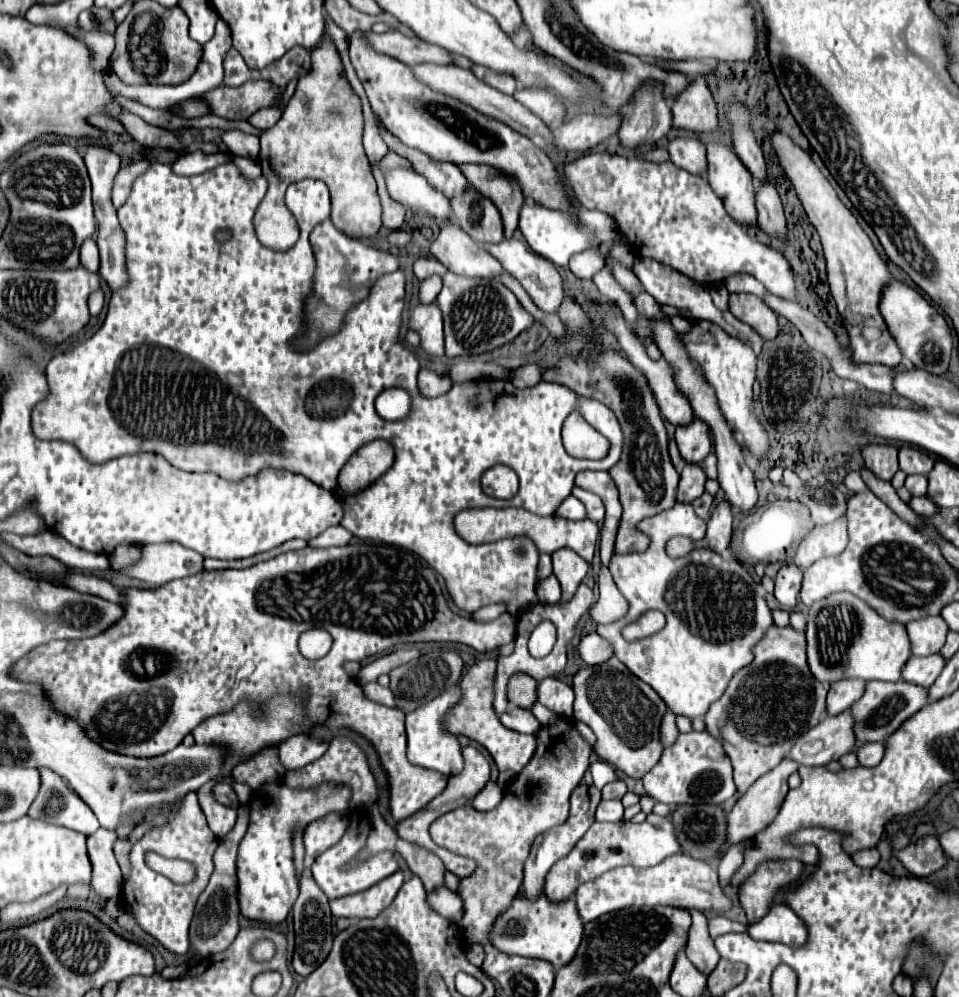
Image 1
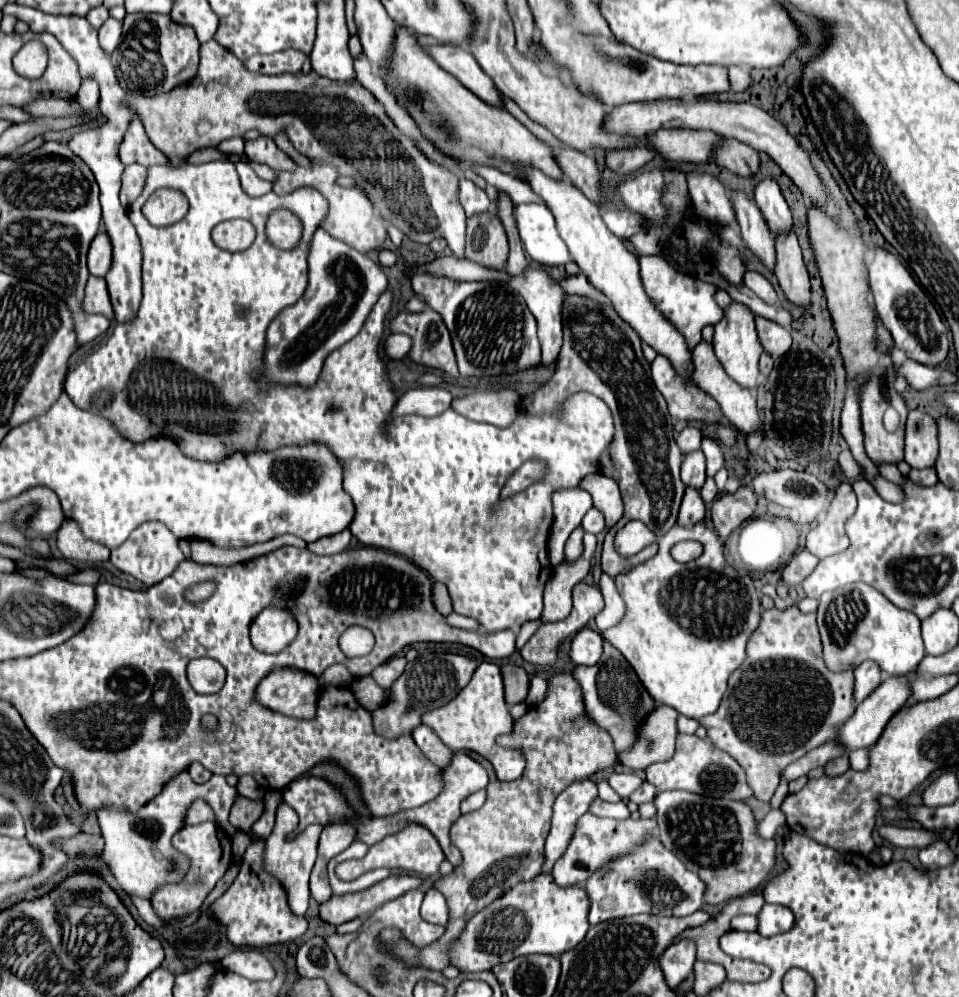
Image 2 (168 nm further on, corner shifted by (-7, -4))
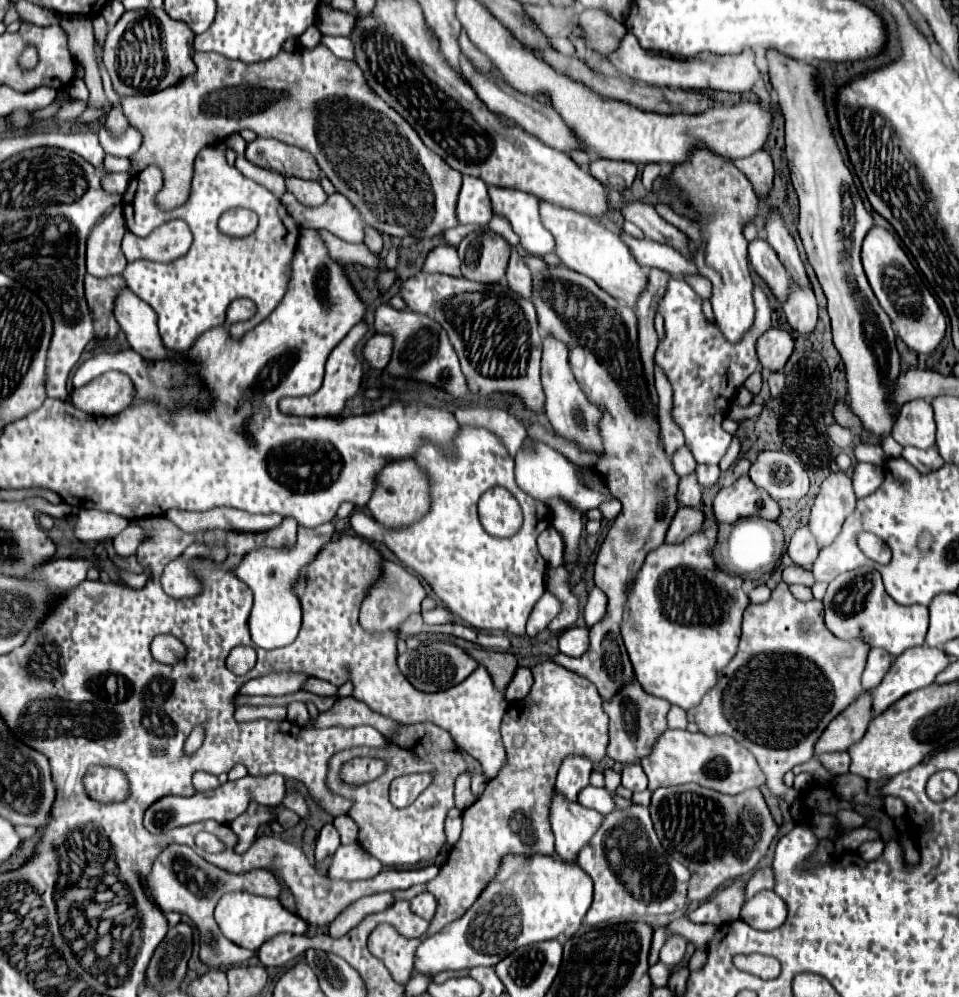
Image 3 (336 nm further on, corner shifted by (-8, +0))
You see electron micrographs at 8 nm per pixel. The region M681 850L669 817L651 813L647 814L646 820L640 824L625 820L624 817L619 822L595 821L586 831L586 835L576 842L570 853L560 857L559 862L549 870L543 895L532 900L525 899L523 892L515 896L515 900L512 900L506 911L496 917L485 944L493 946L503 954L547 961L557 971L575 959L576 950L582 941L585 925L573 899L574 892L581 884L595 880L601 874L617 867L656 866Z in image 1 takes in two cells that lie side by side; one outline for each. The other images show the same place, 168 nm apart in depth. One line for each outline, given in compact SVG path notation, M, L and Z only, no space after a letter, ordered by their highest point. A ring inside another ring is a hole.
M651 813L647 814L646 820L640 824L625 820L624 817L619 822L595 821L586 831L586 835L576 842L570 853L560 857L559 862L549 870L543 895L546 895L552 903L563 903L573 899L574 892L581 884L595 880L613 868L627 865L649 868L660 864L668 856L675 855L681 850L669 817Z
M521 892L515 896L515 900L512 900L506 911L496 917L485 944L493 946L503 954L547 961L557 971L575 959L584 927L575 899L552 903L546 895L530 900L525 899L525 894Z

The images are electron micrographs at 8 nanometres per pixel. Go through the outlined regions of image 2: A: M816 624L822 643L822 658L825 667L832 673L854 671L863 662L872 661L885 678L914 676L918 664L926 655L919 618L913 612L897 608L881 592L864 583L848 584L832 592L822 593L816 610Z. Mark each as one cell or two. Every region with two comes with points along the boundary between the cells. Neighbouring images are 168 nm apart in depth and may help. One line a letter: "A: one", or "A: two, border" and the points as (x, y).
A: one

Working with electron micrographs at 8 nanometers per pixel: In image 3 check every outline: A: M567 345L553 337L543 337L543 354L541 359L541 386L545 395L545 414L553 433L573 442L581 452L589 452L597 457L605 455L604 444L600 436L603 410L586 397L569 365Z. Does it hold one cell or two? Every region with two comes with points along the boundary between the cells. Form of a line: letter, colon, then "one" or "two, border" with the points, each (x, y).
A: one

